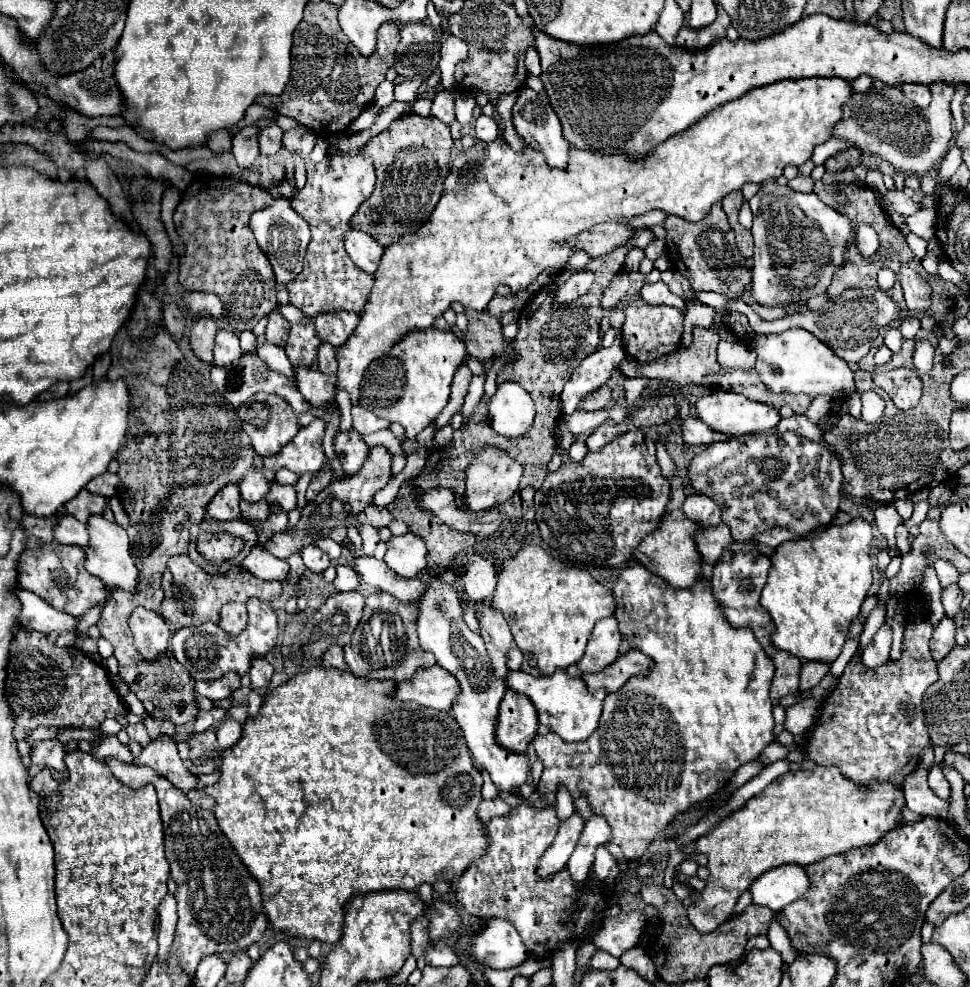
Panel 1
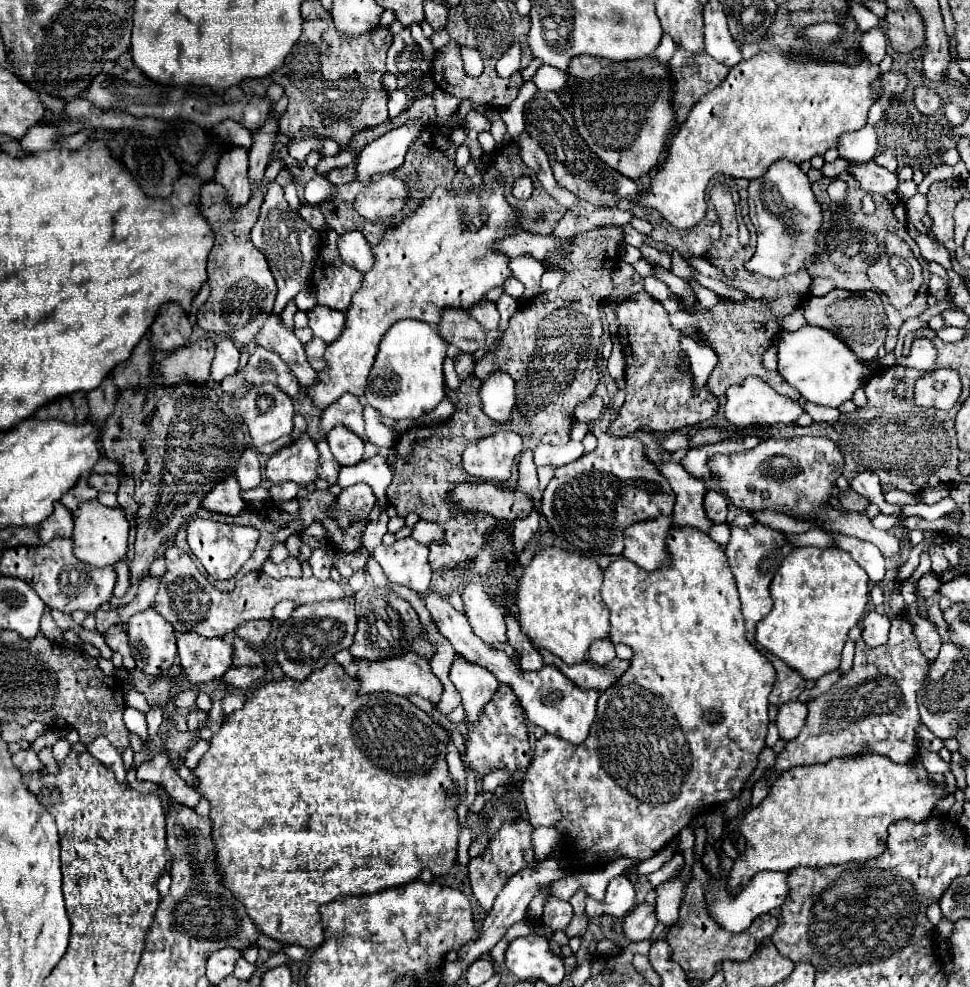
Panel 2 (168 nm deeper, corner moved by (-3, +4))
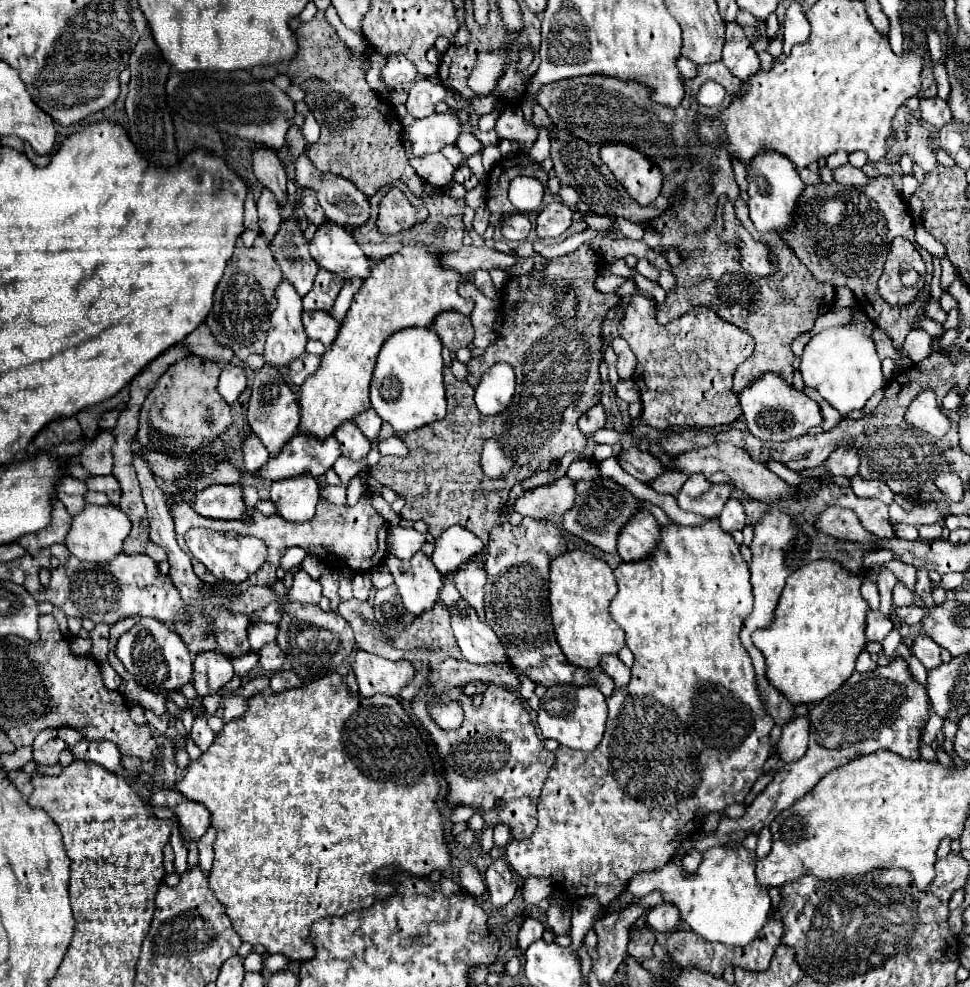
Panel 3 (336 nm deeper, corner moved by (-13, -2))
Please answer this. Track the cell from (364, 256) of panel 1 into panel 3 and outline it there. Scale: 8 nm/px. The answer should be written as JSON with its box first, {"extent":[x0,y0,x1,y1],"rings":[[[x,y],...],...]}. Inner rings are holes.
{"extent":[309,224,371,280],"rings":[[[339,224],[319,226],[309,242],[311,258],[325,270],[349,280],[353,276],[367,278],[371,272],[371,260],[353,240],[351,232]]]}

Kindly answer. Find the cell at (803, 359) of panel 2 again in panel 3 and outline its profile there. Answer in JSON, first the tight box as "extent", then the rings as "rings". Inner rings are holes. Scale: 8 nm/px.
{"extent":[799,322,887,416],"rings":[[[869,322],[835,326],[815,334],[803,350],[799,368],[803,382],[817,390],[835,410],[841,412],[841,416],[847,416],[851,410],[863,408],[873,392],[883,388],[887,382],[881,372],[881,360],[877,356],[871,332],[873,326]]]}

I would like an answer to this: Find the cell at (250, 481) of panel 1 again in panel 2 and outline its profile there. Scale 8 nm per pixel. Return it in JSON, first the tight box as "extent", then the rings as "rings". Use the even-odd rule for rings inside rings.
{"extent":[237,450,261,490],"rings":[[[255,450],[243,452],[237,468],[237,480],[243,490],[251,490],[261,484],[261,464],[259,464],[259,454]]]}

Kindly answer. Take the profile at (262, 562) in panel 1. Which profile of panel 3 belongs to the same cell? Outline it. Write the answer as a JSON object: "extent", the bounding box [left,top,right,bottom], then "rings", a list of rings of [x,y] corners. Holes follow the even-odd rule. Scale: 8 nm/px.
{"extent":[291,570,321,604],"rings":[[[299,570],[293,578],[291,586],[291,600],[303,604],[319,604],[321,600],[321,584],[313,580],[305,570]]]}

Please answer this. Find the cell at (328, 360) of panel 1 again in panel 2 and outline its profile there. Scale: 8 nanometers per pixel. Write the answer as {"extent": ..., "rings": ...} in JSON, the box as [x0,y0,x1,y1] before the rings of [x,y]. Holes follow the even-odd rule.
{"extent":[305,338,327,372],"rings":[[[313,338],[309,344],[305,344],[307,358],[309,358],[311,366],[313,366],[315,370],[319,370],[319,372],[323,372],[323,370],[327,368],[327,362],[325,362],[325,358],[323,358],[325,348],[327,348],[327,344],[325,344],[321,338]]]}

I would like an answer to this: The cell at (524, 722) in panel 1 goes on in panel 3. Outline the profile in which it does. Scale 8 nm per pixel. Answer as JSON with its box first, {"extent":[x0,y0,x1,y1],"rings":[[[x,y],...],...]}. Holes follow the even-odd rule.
{"extent":[411,684,555,840],"rings":[[[427,684],[415,694],[411,708],[437,746],[443,778],[449,786],[445,802],[451,806],[471,806],[479,810],[485,820],[485,828],[505,824],[511,828],[511,836],[515,840],[529,838],[537,826],[537,798],[551,766],[555,764],[555,754],[545,750],[529,712],[517,698],[517,692],[489,684],[483,692],[483,704],[475,708],[473,698],[463,694],[461,688],[435,694],[433,686]],[[449,700],[459,700],[465,710],[465,720],[457,730],[439,728],[427,712],[429,704],[443,704]]]}

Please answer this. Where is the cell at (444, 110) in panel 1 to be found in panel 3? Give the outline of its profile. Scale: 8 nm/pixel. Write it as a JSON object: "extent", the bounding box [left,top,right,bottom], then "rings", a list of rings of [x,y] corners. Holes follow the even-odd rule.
{"extent":[495,110,537,150],"rings":[[[509,110],[509,114],[503,112],[495,124],[495,130],[499,138],[519,142],[519,146],[525,146],[525,150],[529,150],[537,140],[537,128],[523,118],[521,110]]]}

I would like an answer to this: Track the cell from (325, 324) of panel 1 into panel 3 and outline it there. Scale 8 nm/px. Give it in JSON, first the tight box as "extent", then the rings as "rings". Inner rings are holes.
{"extent":[303,312,339,348],"rings":[[[303,312],[303,328],[307,332],[307,338],[321,340],[327,348],[331,346],[335,332],[339,332],[339,322],[333,320],[331,314],[319,312]]]}

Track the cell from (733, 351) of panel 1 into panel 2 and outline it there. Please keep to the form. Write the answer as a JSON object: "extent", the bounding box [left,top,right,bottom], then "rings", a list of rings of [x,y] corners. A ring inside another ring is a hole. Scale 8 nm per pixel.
{"extent":[763,345,777,371],"rings":[[[773,345],[763,354],[763,366],[769,371],[775,371],[777,364],[777,348]]]}

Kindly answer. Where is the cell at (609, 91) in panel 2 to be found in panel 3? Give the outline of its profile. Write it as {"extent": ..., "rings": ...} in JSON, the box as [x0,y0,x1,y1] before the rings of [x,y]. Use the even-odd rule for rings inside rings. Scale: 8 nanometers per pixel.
{"extent":[599,146,663,206],"rings":[[[603,146],[599,154],[639,206],[649,206],[661,194],[663,174],[659,174],[659,168],[651,166],[637,150],[629,146]]]}

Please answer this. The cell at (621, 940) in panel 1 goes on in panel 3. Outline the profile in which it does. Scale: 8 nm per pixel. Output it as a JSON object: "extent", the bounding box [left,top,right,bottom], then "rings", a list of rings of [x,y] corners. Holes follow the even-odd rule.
{"extent":[647,902,679,934],"rings":[[[663,902],[663,904],[649,910],[647,924],[653,932],[659,932],[659,934],[671,932],[679,926],[679,910],[675,910],[675,906]]]}

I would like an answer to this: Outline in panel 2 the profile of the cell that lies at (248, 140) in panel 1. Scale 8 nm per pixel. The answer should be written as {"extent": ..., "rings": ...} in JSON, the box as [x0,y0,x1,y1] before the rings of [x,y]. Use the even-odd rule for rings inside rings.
{"extent":[215,146,249,208],"rings":[[[231,146],[221,154],[217,164],[215,182],[223,184],[229,190],[229,200],[233,200],[233,208],[237,204],[245,204],[249,200],[249,150],[243,146]]]}

